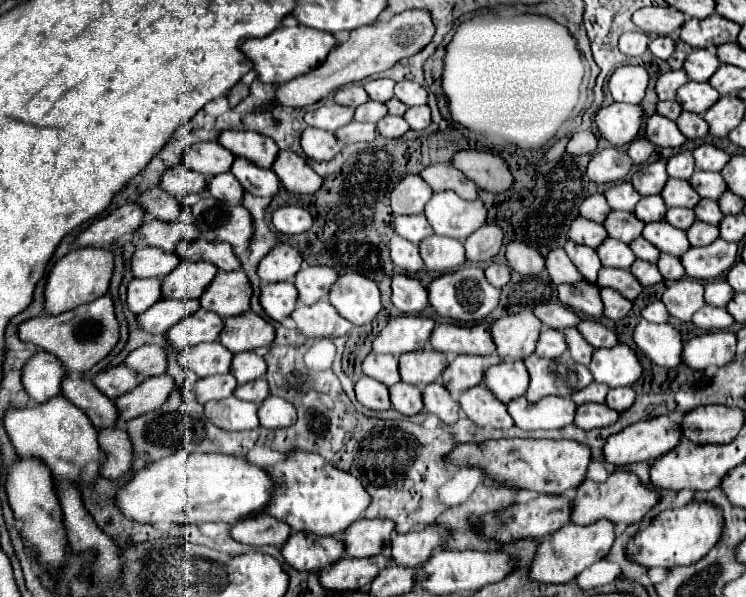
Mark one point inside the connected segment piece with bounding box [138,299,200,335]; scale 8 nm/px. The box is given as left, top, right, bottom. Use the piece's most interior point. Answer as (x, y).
(161, 316)

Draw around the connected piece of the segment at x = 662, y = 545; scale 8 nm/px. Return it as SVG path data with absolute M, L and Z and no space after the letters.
M688 503L678 509L662 511L652 523L640 531L628 545L628 557L646 567L678 567L700 561L720 541L724 531L724 515L712 503Z

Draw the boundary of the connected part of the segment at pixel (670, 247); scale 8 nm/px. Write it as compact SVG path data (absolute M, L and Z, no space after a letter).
M660 221L660 223L648 223L644 227L642 237L646 241L650 241L652 245L656 245L662 253L672 253L676 257L682 257L688 249L688 237L682 229L672 227L668 221Z

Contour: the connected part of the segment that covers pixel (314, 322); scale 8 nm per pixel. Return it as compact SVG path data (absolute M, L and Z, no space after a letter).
M322 297L312 305L298 301L292 319L298 325L298 331L302 331L306 337L338 337L348 335L352 329L352 323L340 317L327 297Z

